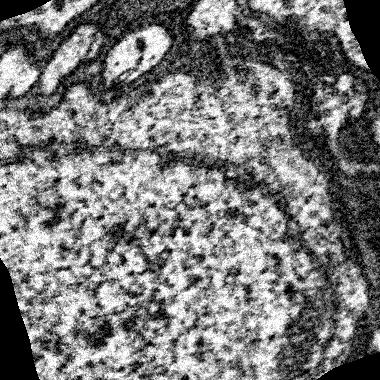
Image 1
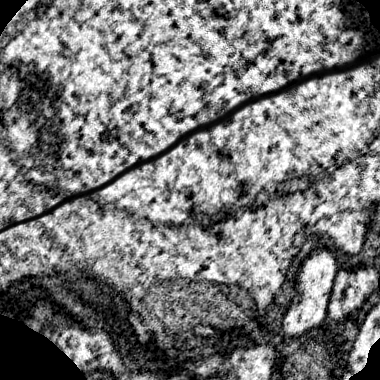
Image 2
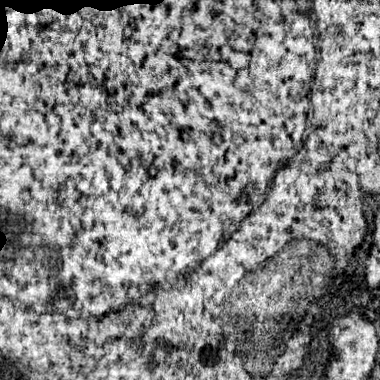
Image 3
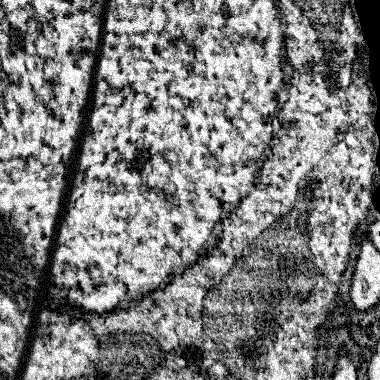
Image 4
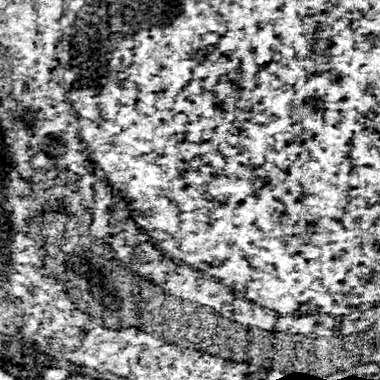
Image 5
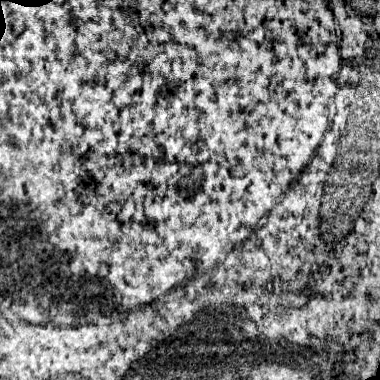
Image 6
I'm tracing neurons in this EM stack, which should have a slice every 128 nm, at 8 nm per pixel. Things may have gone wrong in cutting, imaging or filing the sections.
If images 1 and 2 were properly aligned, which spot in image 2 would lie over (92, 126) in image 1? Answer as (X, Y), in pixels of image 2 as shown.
(317, 177)

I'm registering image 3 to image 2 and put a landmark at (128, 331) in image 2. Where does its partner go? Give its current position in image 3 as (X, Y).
(239, 357)

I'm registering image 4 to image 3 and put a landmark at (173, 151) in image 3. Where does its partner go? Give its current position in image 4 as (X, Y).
(132, 143)

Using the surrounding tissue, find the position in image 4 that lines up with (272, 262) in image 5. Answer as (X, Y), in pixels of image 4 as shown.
(241, 110)

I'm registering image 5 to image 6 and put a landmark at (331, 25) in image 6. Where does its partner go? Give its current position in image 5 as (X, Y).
(360, 313)

